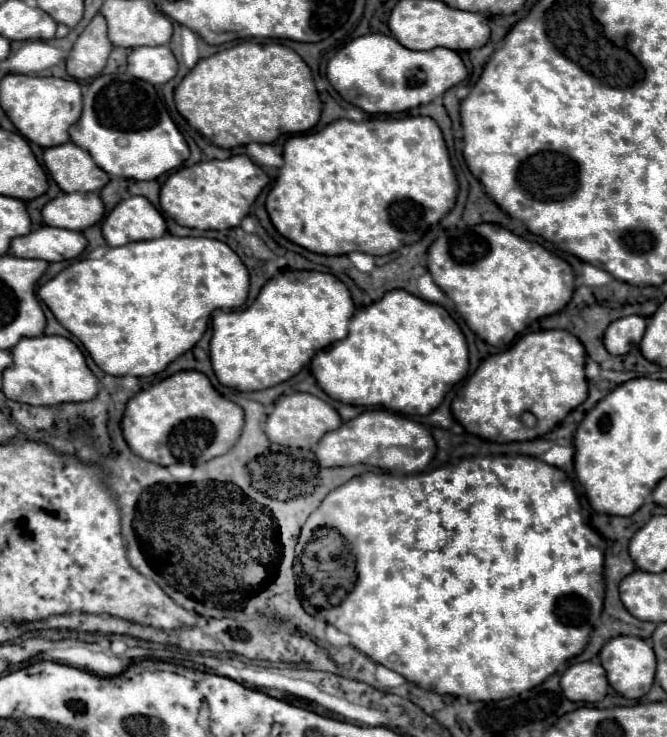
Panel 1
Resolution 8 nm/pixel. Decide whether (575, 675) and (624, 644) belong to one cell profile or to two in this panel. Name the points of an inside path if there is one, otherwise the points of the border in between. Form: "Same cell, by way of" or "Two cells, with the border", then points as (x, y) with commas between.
Two cells, with the border (597, 659), (597, 661), (599, 661), (600, 664), (603, 666), (604, 672), (606, 672), (609, 689)

